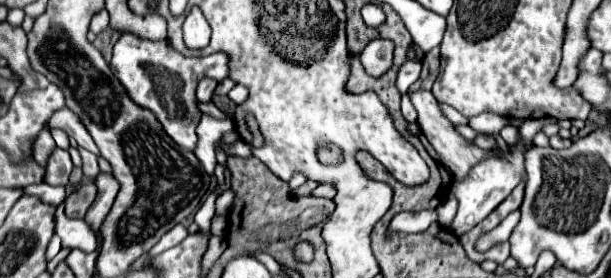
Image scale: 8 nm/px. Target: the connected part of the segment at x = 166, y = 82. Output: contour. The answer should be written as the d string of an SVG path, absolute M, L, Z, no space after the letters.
M123 34L113 46L111 70L113 70L115 78L119 78L123 88L127 88L127 96L131 96L137 106L151 110L155 114L155 118L159 120L159 124L163 126L163 130L179 146L183 146L187 150L195 150L197 140L199 140L195 130L197 130L197 124L201 120L201 110L197 106L197 96L195 96L195 88L199 84L199 58L187 58L187 56L179 54L167 40L155 40L153 42L147 38L139 38L137 34Z

